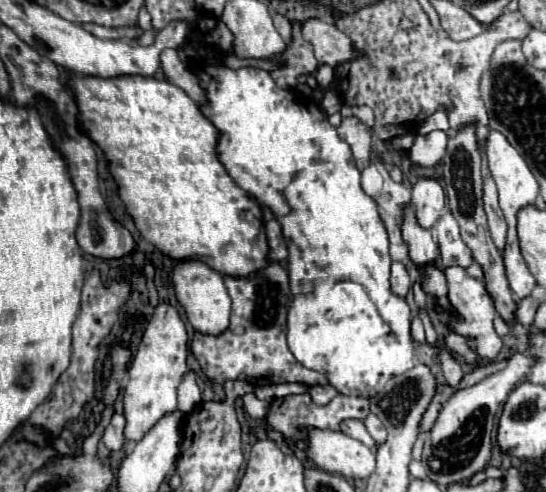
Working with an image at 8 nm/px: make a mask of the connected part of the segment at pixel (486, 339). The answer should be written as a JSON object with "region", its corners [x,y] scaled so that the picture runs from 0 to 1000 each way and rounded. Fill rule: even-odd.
{"region":[[[839,541],[817,545],[813,553],[817,553],[817,569],[821,569],[821,606],[824,606],[824,618],[835,630],[835,638],[846,646],[846,654],[828,654],[824,667],[832,675],[839,675],[839,679],[861,683],[864,687],[864,703],[872,703],[879,728],[890,732],[890,736],[905,736],[908,724],[919,711],[919,687],[905,671],[905,646],[912,638],[908,638],[901,602],[890,589],[890,573],[857,561],[857,553],[850,545],[839,545]]]}

